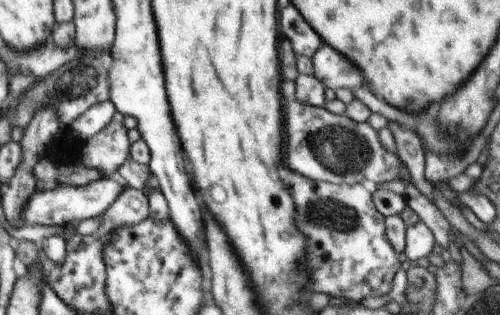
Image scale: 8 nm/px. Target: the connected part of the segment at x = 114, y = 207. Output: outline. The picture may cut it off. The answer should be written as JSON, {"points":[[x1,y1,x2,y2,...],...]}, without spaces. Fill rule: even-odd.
{"points":[[125,186,118,198,104,212,101,233,105,234,114,228,132,226,149,216,149,200,144,190,136,190,132,186]]}

